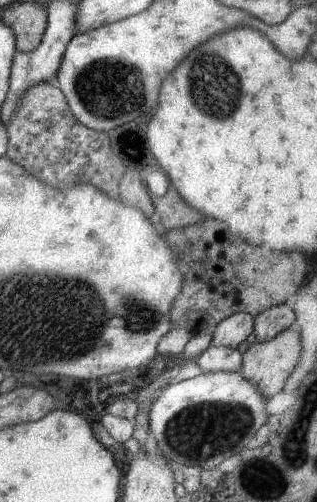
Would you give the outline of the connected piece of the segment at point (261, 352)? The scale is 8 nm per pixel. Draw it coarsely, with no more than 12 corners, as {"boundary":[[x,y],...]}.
{"boundary":[[299,334],[255,341],[236,372],[270,399],[298,365]]}

